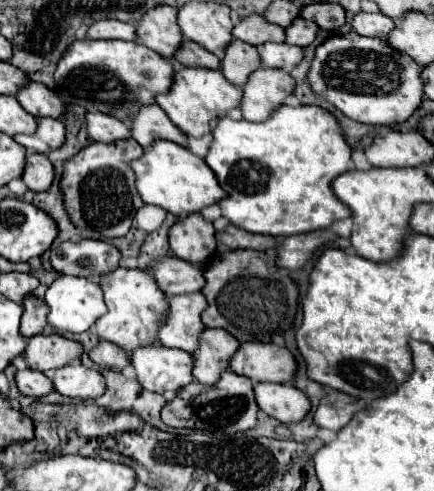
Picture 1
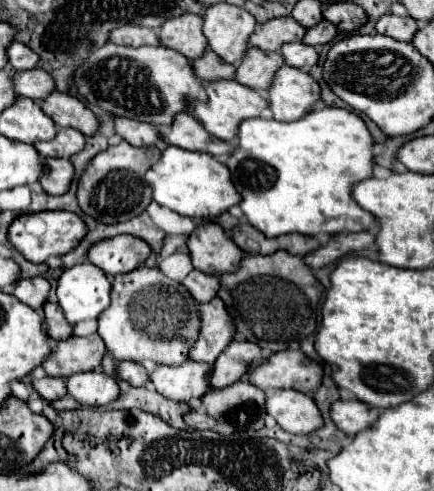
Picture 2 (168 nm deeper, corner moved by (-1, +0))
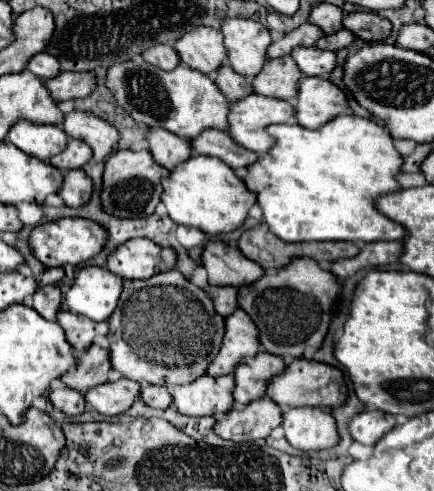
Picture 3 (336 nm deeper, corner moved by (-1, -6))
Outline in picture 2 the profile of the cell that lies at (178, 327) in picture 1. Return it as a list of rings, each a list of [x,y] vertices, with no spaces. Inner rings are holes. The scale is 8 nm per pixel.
[[[213,298],[211,302],[201,304],[199,312],[201,312],[201,330],[193,350],[189,352],[189,358],[213,364],[235,336],[233,320],[229,318],[221,298]]]

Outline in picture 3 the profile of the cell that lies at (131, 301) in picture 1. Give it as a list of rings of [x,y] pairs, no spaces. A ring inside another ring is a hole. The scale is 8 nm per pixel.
[[[177,270],[159,272],[147,280],[123,280],[123,292],[115,312],[109,316],[109,356],[111,366],[129,380],[141,384],[157,384],[173,388],[177,384],[189,384],[197,376],[205,374],[205,364],[217,354],[221,344],[225,318],[213,310],[209,296],[193,286]]]

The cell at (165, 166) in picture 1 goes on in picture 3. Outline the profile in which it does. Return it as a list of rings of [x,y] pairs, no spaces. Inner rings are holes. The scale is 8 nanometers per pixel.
[[[193,154],[189,160],[177,164],[169,178],[163,178],[161,202],[165,204],[173,222],[199,228],[207,234],[223,234],[239,228],[247,218],[249,208],[255,204],[255,196],[233,174],[233,170],[211,156]]]

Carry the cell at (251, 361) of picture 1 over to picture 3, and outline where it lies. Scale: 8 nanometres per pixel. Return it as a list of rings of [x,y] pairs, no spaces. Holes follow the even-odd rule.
[[[305,358],[293,360],[267,386],[267,396],[273,402],[277,402],[281,408],[295,408],[295,406],[333,408],[333,404],[341,404],[341,400],[345,400],[345,392],[347,392],[347,386],[343,382],[343,374],[339,368],[333,368],[329,364],[321,364],[315,360],[305,360]]]

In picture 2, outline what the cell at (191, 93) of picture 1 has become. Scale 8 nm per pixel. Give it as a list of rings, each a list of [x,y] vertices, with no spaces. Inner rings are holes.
[[[235,80],[207,82],[205,90],[209,96],[209,102],[193,102],[189,108],[189,114],[199,118],[205,124],[205,130],[221,140],[233,140],[237,136],[237,128],[243,120],[267,114],[267,98],[261,92],[255,92],[253,88],[245,88],[243,84],[239,84]]]

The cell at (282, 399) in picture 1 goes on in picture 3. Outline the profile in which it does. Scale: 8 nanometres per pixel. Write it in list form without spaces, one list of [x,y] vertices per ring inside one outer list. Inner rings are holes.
[[[299,406],[283,412],[283,430],[291,446],[299,450],[325,450],[337,444],[337,426],[323,408]]]

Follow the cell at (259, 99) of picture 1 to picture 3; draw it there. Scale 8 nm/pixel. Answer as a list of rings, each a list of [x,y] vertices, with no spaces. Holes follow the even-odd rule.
[[[301,78],[295,118],[303,128],[319,128],[347,108],[347,96],[327,78]]]

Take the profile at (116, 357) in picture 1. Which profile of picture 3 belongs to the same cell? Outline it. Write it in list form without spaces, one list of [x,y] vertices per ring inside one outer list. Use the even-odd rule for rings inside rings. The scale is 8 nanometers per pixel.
[[[153,384],[141,386],[141,400],[151,408],[161,408],[161,410],[165,410],[173,404],[169,390],[165,386],[153,386]]]

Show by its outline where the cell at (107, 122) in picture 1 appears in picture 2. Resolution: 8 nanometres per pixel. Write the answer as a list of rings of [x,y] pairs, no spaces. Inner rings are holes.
[[[115,118],[115,128],[117,128],[117,134],[123,136],[123,140],[127,140],[131,146],[157,146],[161,142],[159,128],[149,126],[147,122],[137,122],[137,120],[129,120],[129,118]]]

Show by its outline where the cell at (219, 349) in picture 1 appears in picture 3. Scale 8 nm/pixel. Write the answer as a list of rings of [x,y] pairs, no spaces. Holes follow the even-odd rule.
[[[259,352],[255,356],[245,356],[233,370],[235,376],[235,388],[233,398],[237,404],[249,404],[255,398],[261,398],[265,394],[265,388],[277,372],[283,368],[283,358]]]

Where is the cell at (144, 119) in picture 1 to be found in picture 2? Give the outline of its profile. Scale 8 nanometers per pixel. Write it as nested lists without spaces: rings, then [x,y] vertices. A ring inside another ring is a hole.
[[[185,112],[175,116],[171,130],[163,134],[163,142],[185,148],[185,150],[207,152],[217,158],[229,156],[235,150],[233,144],[209,136],[209,132],[203,130],[201,122],[197,122],[197,118],[191,118],[191,114],[185,114]]]

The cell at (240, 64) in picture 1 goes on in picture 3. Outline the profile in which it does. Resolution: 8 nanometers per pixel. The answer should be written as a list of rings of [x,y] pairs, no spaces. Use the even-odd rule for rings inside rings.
[[[291,56],[267,60],[263,70],[251,80],[253,92],[263,96],[273,96],[281,100],[289,100],[297,94],[297,80],[301,80],[301,72]]]

